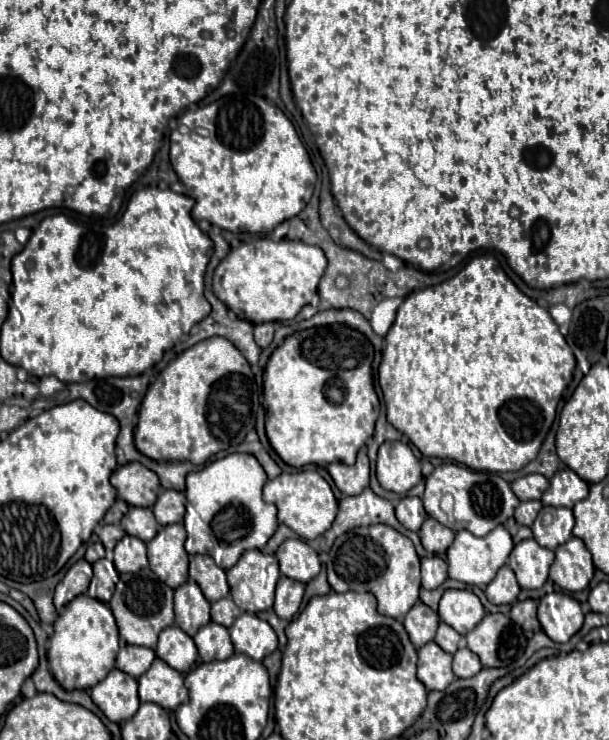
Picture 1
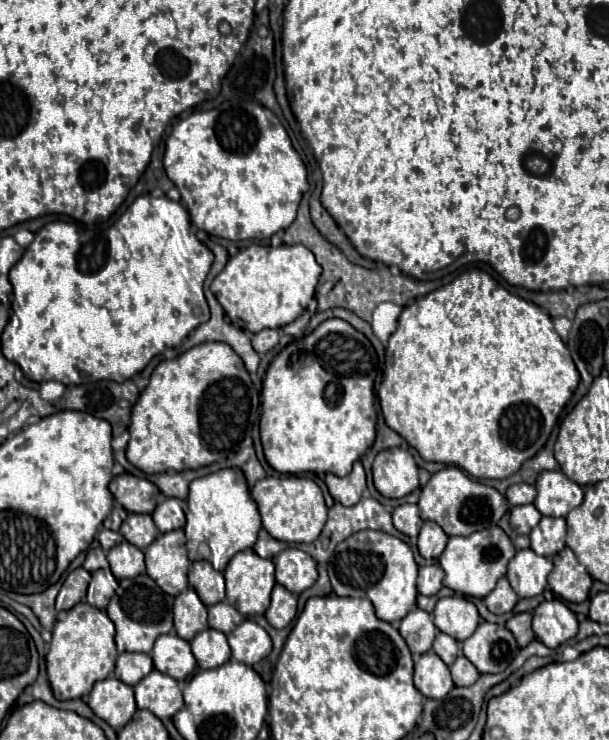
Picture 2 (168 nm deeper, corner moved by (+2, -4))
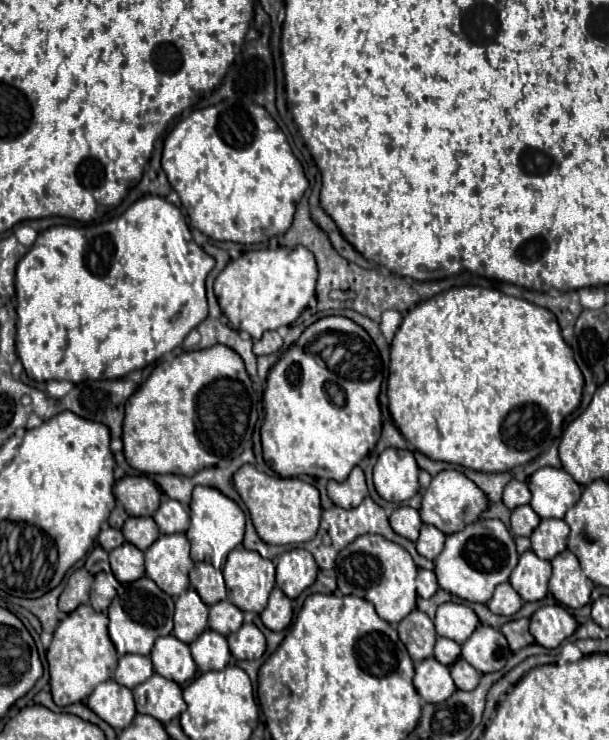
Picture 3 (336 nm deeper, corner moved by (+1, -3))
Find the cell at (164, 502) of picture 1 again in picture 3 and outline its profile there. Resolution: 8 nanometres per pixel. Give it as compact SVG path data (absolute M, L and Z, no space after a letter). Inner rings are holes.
M166 498L160 508L154 514L154 520L160 528L160 534L174 534L174 532L186 532L190 526L190 518L188 512L184 510L184 506L176 500Z

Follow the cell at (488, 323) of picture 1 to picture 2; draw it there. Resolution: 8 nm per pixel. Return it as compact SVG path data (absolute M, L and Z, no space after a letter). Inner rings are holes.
M471 269L471 271L461 273L453 283L449 283L437 291L431 291L425 297L419 297L413 305L403 309L403 313L399 317L399 327L391 335L389 345L387 345L385 375L383 375L383 383L379 387L379 401L381 401L385 423L393 431L397 431L411 447L415 447L425 461L457 465L457 467L463 467L469 475L479 477L479 479L505 479L505 477L513 475L515 471L519 471L519 467L527 459L531 459L533 455L537 455L543 449L545 441L551 435L551 429L555 427L555 423L559 419L559 413L563 411L563 407L571 399L577 385L579 385L577 367L573 365L569 349L565 347L565 343L557 335L549 313L545 313L535 303L525 301L525 299L509 293L485 271Z

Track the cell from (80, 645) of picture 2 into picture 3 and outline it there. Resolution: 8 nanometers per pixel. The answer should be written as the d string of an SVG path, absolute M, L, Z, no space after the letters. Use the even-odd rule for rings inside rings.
M90 604L78 606L58 624L46 660L50 670L52 698L58 706L68 706L88 698L100 682L114 676L118 664L116 648L108 636L108 616L104 612L96 612Z

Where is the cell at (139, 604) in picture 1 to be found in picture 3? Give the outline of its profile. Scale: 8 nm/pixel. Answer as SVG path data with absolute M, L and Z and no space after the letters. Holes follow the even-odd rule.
M148 576L124 584L108 608L110 616L108 632L118 654L128 654L128 652L150 654L154 640L158 636L172 634L172 614L174 614L174 600L166 592L162 592Z

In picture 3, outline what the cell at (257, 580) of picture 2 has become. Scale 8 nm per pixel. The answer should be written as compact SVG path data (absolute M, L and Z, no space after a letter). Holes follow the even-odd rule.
M236 548L228 554L228 562L222 568L228 600L242 612L262 612L266 608L270 590L274 588L274 564L262 558L258 552Z

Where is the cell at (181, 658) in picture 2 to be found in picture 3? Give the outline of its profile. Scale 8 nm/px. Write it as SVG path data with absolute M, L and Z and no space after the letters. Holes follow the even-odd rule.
M174 634L158 638L150 658L152 658L154 670L160 676L174 680L178 684L184 684L196 674L196 662L190 654L190 646L178 640Z

